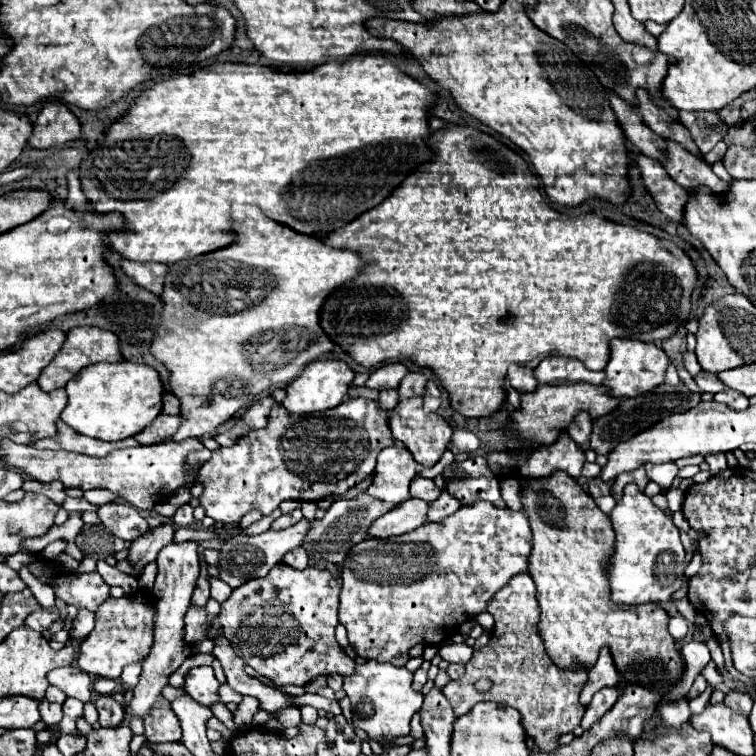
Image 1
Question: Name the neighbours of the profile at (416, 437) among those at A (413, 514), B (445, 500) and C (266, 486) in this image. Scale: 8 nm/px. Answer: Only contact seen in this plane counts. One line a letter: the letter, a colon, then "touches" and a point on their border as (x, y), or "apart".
A: apart
B: apart
C: touches (389, 428)

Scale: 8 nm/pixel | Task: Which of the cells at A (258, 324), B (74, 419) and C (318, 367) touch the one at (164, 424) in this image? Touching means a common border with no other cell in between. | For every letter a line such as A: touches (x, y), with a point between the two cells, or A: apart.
A: touches (179, 426)
B: touches (148, 424)
C: apart

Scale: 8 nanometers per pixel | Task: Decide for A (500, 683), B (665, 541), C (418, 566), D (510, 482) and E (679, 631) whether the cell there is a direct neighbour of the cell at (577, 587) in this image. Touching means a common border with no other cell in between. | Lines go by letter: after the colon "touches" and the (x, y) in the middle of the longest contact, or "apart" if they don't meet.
A: touches (541, 635)
B: touches (608, 573)
C: touches (532, 538)
D: touches (520, 492)
E: touches (669, 631)

